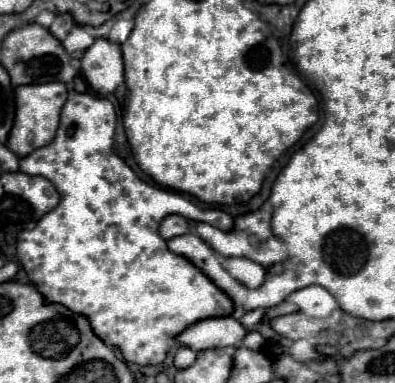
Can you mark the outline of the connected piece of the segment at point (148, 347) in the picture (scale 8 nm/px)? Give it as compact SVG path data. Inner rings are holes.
M69 90L55 140L21 158L21 170L25 174L43 174L47 180L51 180L61 196L61 202L47 212L33 230L23 230L17 234L17 258L21 266L25 260L29 280L47 298L47 302L63 304L71 312L85 316L91 322L93 332L99 334L99 338L103 338L109 346L117 346L127 362L141 366L161 364L165 362L173 340L187 326L209 316L229 316L233 302L193 262L167 248L165 240L157 234L159 222L169 214L181 214L196 222L231 230L233 218L223 210L201 210L177 192L145 184L111 150L115 120L115 108L107 98L95 98L87 92ZM69 124L77 126L73 136L67 136Z

